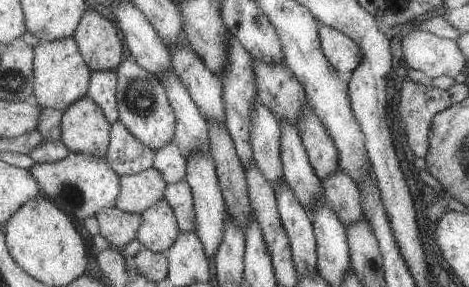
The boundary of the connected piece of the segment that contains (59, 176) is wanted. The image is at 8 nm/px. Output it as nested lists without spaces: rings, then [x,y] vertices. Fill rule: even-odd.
[[[70,152],[64,160],[52,163],[35,163],[30,168],[34,178],[39,182],[42,192],[56,201],[58,206],[64,204],[68,214],[80,220],[96,216],[104,208],[116,207],[122,187],[120,175],[110,166],[107,157],[100,158],[86,153]]]

